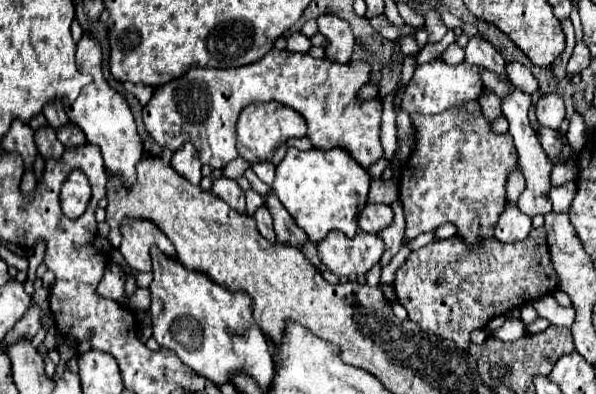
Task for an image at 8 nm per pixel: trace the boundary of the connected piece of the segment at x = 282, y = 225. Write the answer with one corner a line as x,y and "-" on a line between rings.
269,192
267,198
267,208
273,216
273,222
275,222
275,234
279,238
279,242
285,242
285,244
293,244
297,248
303,246
303,242
307,240
307,234
293,222
293,218
289,218
289,212
285,212
285,206
279,202
279,198

